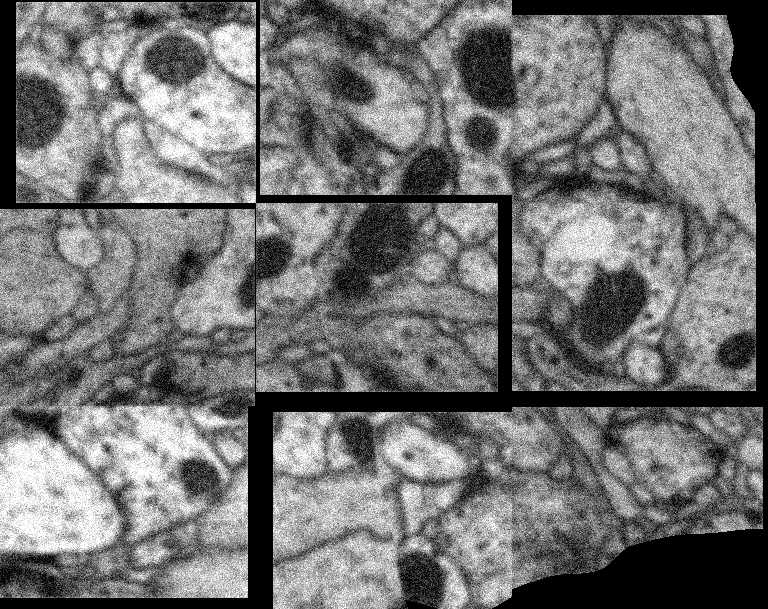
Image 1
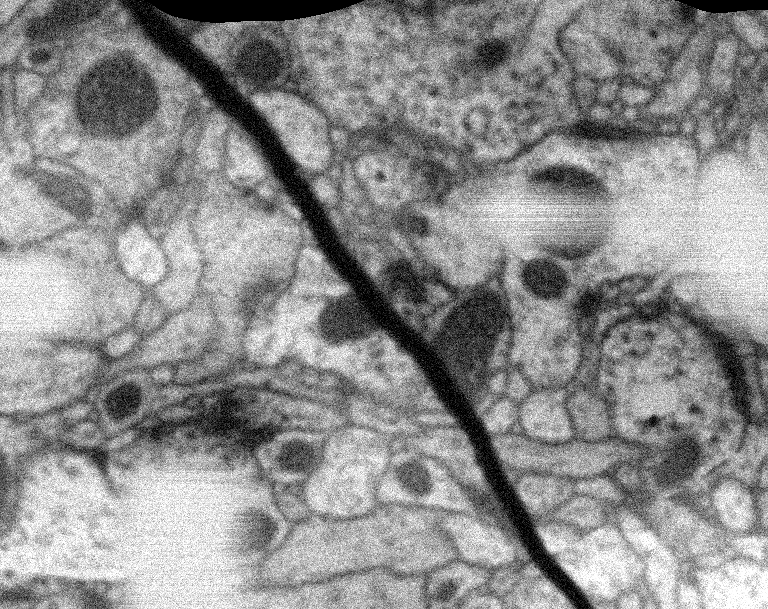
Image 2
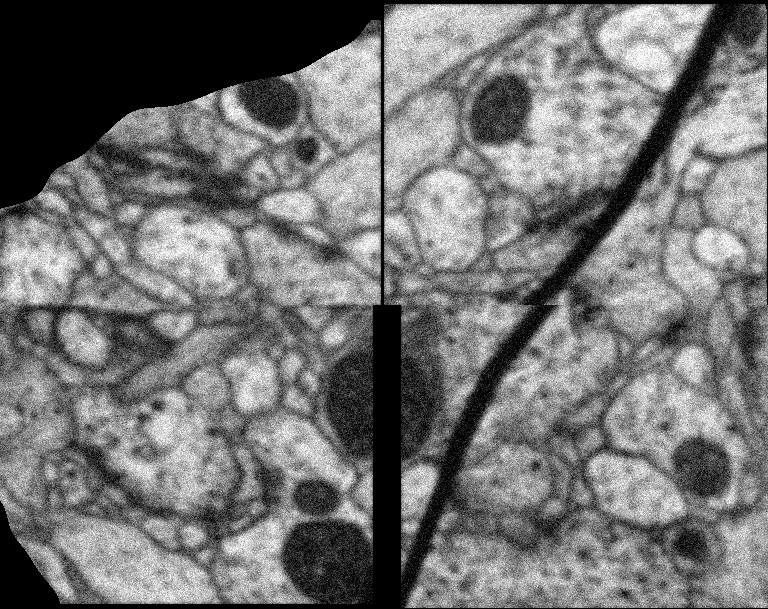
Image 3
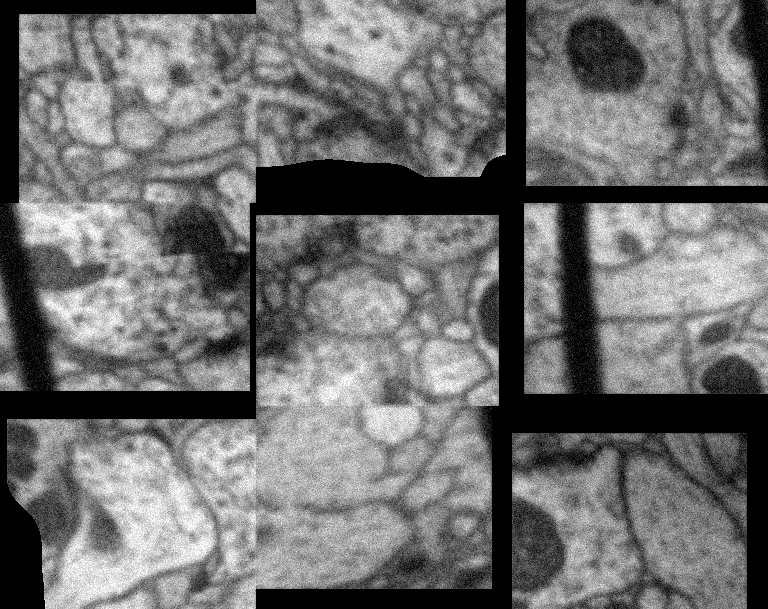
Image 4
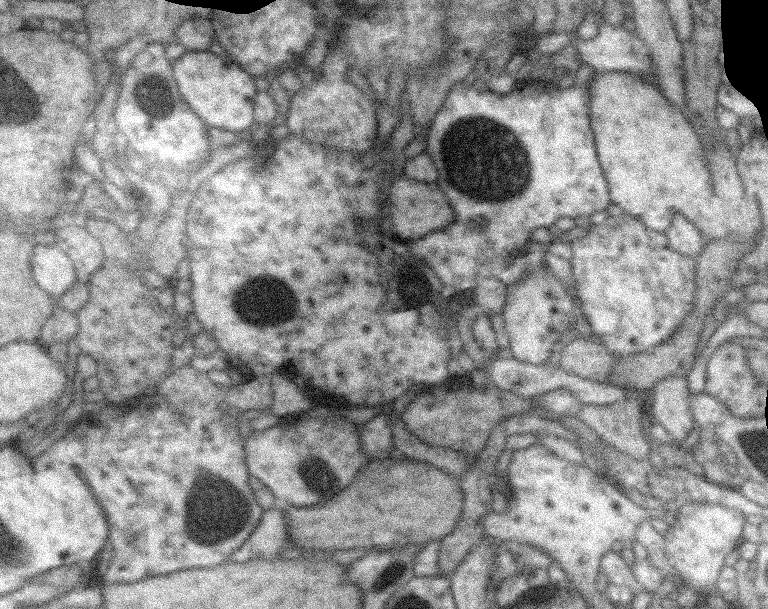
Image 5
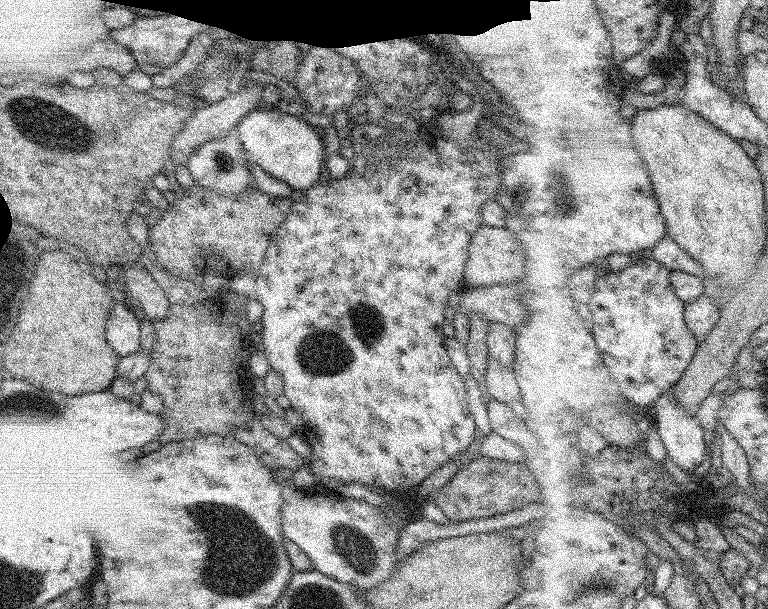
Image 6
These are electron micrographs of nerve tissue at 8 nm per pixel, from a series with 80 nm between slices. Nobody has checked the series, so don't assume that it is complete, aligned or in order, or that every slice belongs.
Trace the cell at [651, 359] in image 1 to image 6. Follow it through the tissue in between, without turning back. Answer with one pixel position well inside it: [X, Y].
[681, 435]

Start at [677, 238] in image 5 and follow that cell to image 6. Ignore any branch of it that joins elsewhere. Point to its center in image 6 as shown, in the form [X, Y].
[700, 315]

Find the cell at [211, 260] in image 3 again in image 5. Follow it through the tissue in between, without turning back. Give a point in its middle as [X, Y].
[572, 515]

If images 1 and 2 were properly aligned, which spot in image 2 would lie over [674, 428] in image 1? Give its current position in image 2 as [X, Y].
[755, 572]

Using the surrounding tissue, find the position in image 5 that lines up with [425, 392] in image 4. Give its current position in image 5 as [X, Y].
[389, 232]

